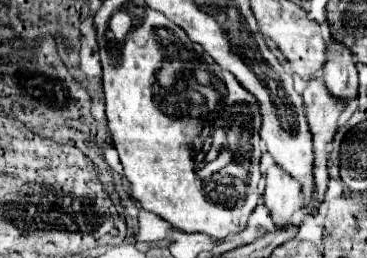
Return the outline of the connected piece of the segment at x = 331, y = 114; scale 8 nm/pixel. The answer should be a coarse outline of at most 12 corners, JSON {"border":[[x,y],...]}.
{"border":[[320,75],[306,83],[306,117],[316,153],[326,151],[348,107]]}

